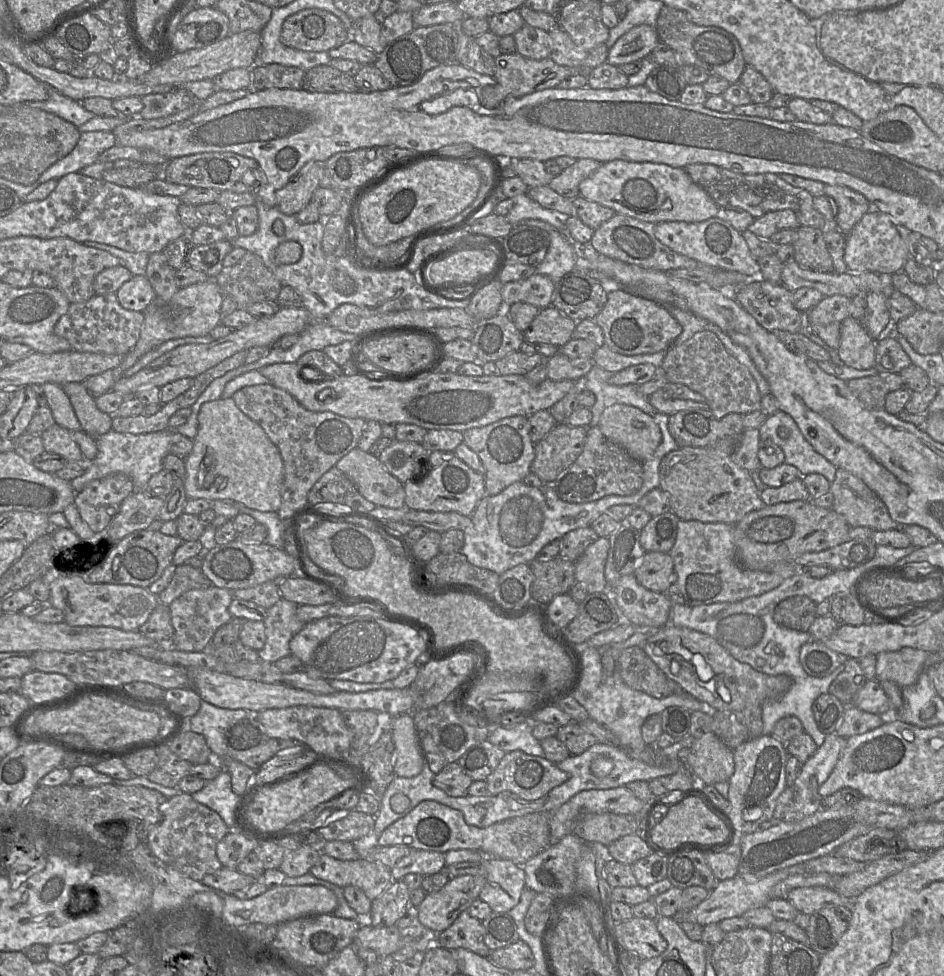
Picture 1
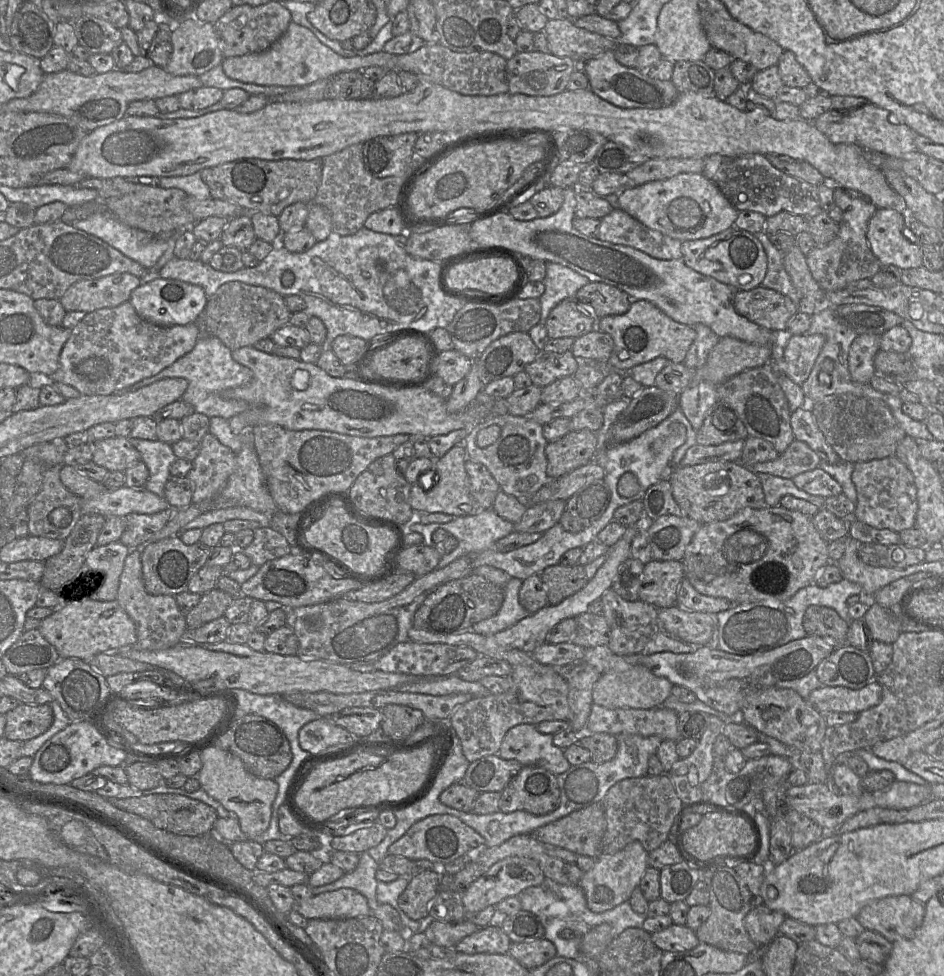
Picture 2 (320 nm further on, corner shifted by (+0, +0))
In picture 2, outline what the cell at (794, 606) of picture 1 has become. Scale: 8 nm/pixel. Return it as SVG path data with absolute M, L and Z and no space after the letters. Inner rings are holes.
M810 605L804 613L802 624L806 635L832 638L838 646L846 643L849 623L832 608Z

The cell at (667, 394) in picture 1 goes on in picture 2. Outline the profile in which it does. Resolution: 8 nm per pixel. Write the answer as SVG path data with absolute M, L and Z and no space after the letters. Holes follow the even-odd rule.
M656 386L644 387L628 400L626 409L620 413L606 435L606 446L625 444L657 426L678 407L678 396Z

